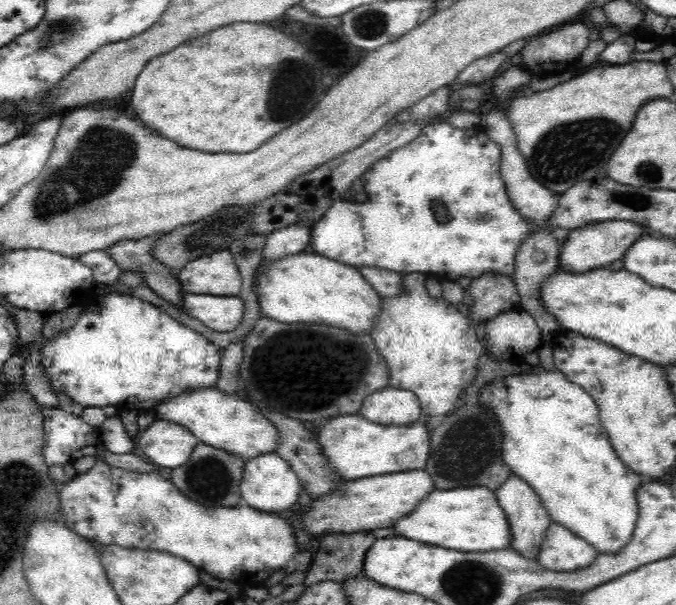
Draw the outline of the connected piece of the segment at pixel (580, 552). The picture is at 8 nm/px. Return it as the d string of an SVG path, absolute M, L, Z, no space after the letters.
M550 522L548 536L542 544L538 564L554 572L584 570L600 556L600 552L584 538L558 522Z

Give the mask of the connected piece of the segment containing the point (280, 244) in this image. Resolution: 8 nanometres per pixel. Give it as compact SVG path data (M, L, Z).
M298 224L298 226L288 226L282 230L272 232L266 238L266 246L262 252L262 262L258 268L264 268L262 264L268 260L278 260L282 256L288 254L298 254L304 252L310 246L310 238L312 238L312 228Z

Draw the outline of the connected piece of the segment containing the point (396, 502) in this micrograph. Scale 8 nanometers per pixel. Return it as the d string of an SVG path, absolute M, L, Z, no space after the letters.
M424 470L342 482L334 490L326 492L326 498L312 504L310 512L304 516L304 528L316 536L366 534L372 530L392 528L392 522L396 522L400 514L408 514L408 510L412 510L412 506L416 506L416 502L420 502L428 490L434 490L434 482Z

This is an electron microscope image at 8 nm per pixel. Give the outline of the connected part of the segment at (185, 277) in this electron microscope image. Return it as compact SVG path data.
M230 252L200 256L180 270L180 286L184 294L240 296L242 284L240 268Z

